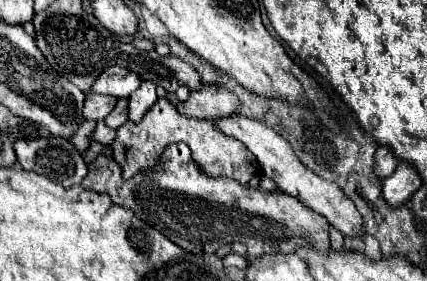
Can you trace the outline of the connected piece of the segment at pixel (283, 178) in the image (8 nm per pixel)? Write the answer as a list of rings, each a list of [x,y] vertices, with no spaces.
[[[231,115],[231,119],[219,119],[219,121],[213,121],[213,123],[215,123],[217,129],[223,129],[225,135],[239,139],[257,157],[263,175],[273,179],[283,193],[297,197],[303,205],[307,205],[313,211],[327,217],[327,221],[335,229],[339,229],[343,235],[357,235],[357,231],[363,227],[363,219],[359,217],[359,211],[355,209],[355,205],[351,205],[351,199],[347,199],[345,193],[333,181],[321,179],[319,175],[311,173],[299,161],[299,157],[295,157],[291,145],[287,145],[287,141],[283,137],[279,137],[279,133],[275,133],[271,127],[263,125],[261,121],[249,119],[245,115]]]

